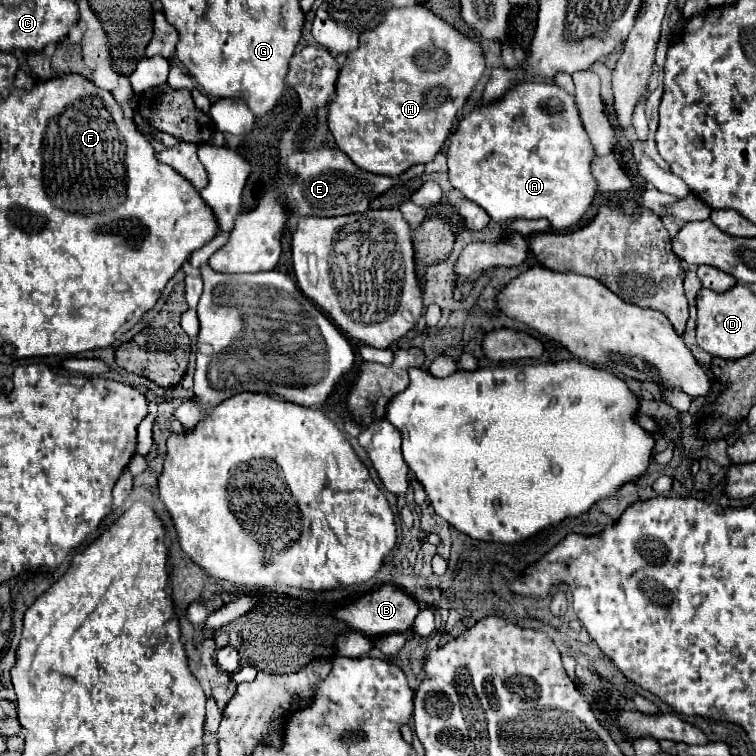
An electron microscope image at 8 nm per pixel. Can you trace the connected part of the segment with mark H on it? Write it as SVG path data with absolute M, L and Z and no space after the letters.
M420 4L392 8L386 12L386 20L376 28L362 32L360 46L346 54L346 62L336 80L336 98L328 104L328 130L332 132L336 146L362 170L400 176L414 164L434 160L448 140L452 126L482 72L484 56L480 42L460 34Z

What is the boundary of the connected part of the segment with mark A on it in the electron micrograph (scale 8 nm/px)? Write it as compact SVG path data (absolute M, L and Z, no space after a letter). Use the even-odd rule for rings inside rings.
M524 80L514 84L500 100L488 104L478 102L460 118L456 132L450 136L448 178L466 200L484 208L494 222L506 224L516 218L546 218L552 228L564 230L578 224L596 196L596 180L590 172L592 158L594 148L584 132L574 98L556 84Z

